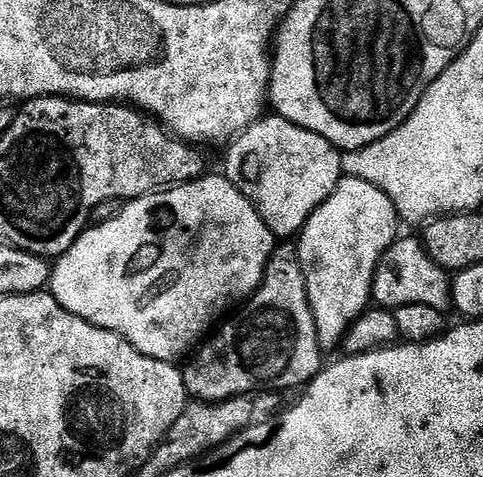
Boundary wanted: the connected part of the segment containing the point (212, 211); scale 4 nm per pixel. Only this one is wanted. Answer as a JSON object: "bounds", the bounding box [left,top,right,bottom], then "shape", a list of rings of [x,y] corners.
{"bounds":[50,174,277,363],"shape":[[[204,174],[202,179],[195,179],[191,183],[172,185],[150,195],[143,195],[139,199],[124,202],[123,208],[109,221],[88,226],[77,242],[64,255],[58,256],[51,273],[50,295],[69,313],[73,313],[101,329],[117,333],[122,339],[134,345],[138,351],[157,361],[170,363],[179,361],[183,354],[186,356],[228,314],[226,311],[234,303],[242,304],[255,294],[255,290],[263,284],[263,274],[269,265],[271,254],[277,246],[277,237],[267,228],[265,221],[259,216],[254,205],[243,196],[241,189],[237,189],[237,185],[230,183],[226,174],[211,174]]]}

